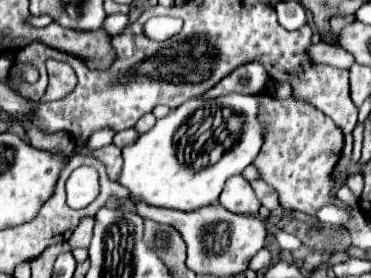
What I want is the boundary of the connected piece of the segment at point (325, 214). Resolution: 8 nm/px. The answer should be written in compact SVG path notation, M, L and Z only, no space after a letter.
M324 205L318 211L318 219L326 225L338 225L338 227L346 227L346 223L352 219L352 213L348 209L342 209L338 205Z

